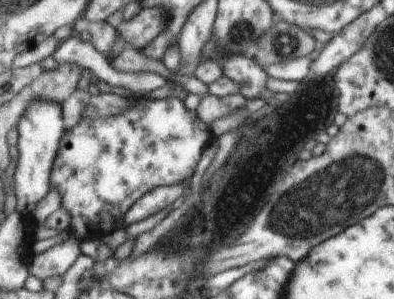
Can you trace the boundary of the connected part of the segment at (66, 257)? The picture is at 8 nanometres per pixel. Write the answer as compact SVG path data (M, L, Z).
M75 236L38 254L31 253L29 248L30 243L27 243L28 271L40 280L58 275L63 277L81 254L80 241Z

